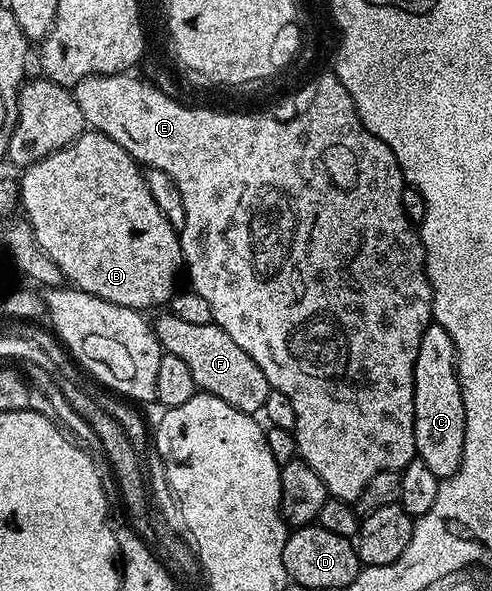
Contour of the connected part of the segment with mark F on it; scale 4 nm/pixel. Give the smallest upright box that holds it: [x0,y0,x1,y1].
[152,312,271,415]

